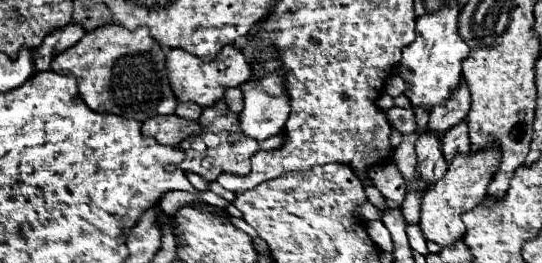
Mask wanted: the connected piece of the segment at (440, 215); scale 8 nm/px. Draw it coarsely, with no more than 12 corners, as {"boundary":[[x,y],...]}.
{"boundary":[[498,149],[454,157],[422,197],[420,229],[450,247],[484,199]]}

